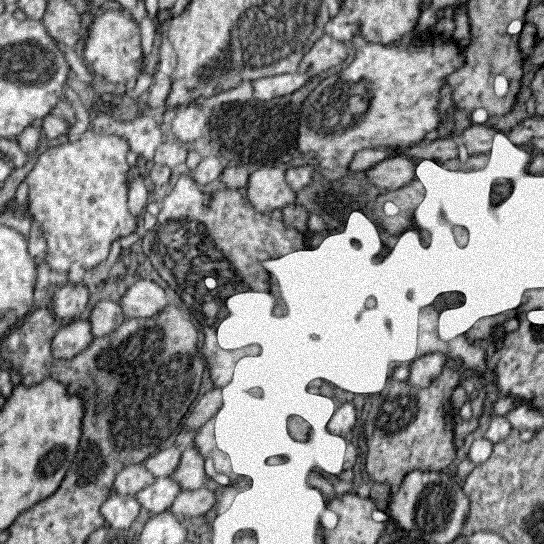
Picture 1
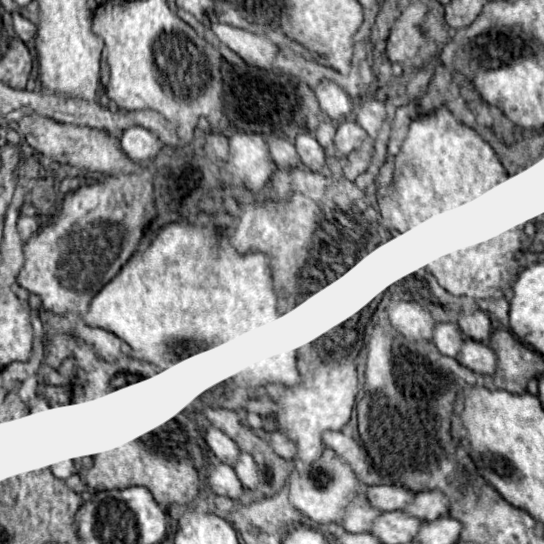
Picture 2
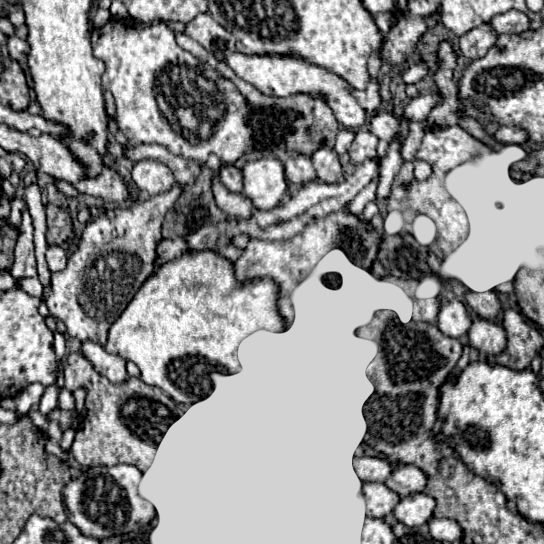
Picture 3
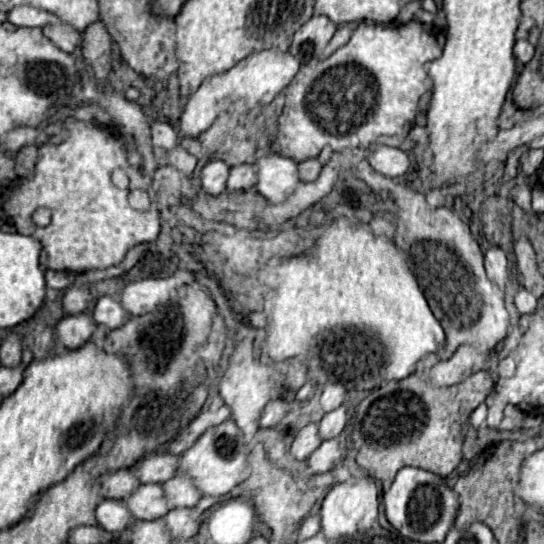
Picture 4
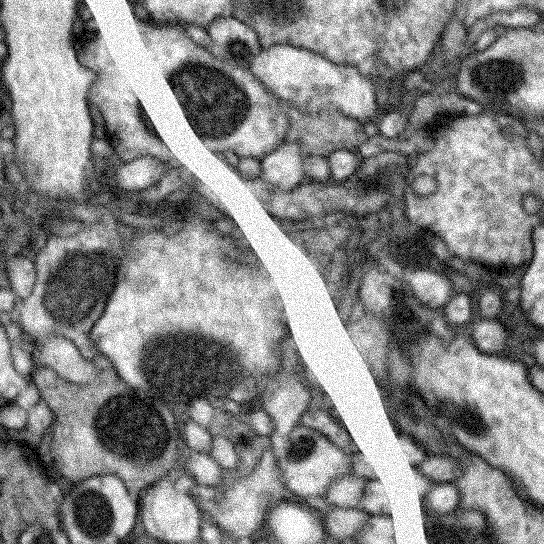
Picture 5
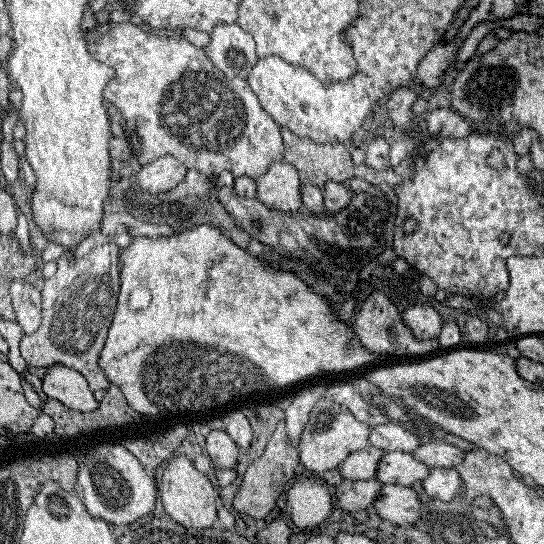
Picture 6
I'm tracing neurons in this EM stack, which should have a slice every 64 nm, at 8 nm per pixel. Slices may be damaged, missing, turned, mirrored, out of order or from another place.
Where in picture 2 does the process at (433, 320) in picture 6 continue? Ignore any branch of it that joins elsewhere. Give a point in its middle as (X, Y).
(410, 319)

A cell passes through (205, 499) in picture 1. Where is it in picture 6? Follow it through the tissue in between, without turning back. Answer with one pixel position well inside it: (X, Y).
(356, 496)

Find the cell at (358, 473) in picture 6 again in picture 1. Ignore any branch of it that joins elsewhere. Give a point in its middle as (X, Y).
(189, 474)

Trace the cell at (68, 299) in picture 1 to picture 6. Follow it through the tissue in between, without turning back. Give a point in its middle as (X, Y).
(476, 332)

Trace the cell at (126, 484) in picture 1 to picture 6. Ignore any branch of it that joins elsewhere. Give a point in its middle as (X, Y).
(439, 454)

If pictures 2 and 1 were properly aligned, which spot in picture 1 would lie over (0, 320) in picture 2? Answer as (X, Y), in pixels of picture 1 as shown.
(533, 351)

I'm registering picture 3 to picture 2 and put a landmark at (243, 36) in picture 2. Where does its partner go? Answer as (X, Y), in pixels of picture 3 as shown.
(258, 67)

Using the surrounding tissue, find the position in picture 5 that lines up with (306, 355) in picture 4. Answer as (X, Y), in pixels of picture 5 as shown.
(231, 369)

